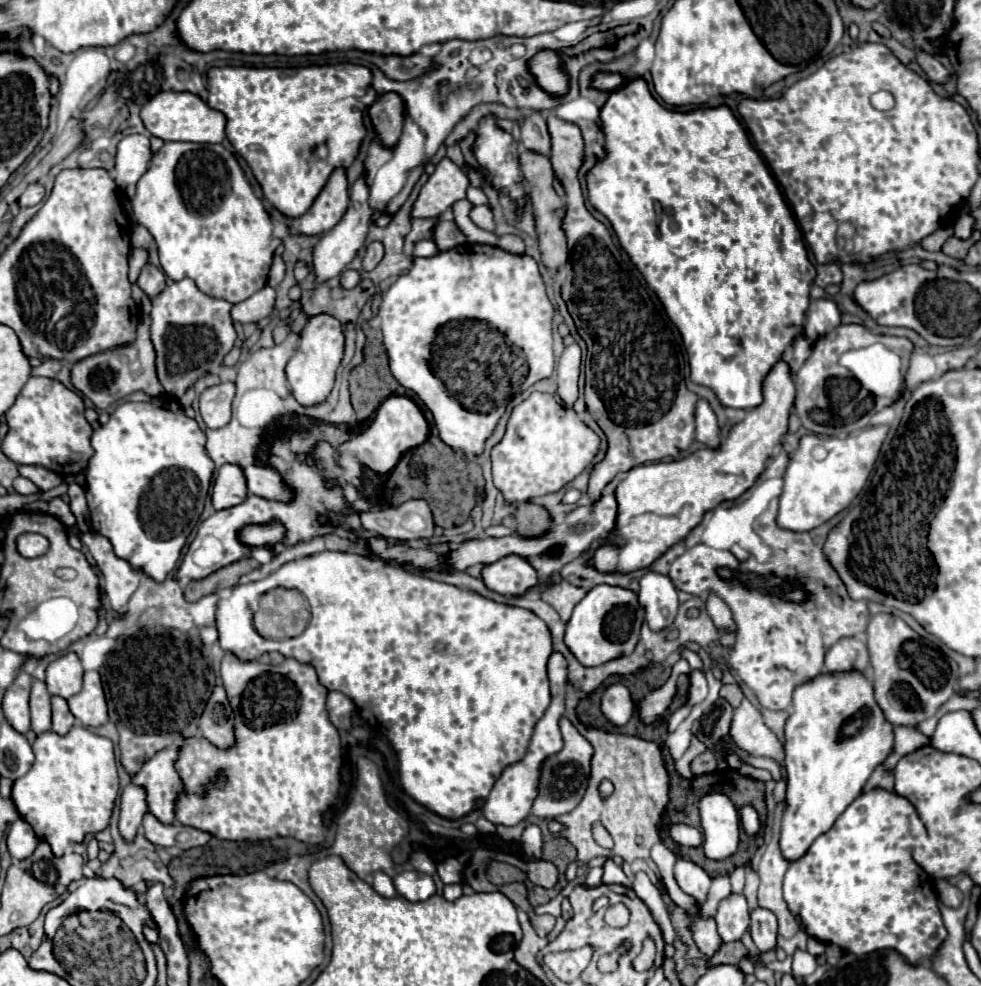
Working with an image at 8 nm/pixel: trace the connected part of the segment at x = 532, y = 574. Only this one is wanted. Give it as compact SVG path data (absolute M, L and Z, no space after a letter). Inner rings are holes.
M508 556L482 570L484 584L502 596L524 596L538 584L538 574L528 560Z

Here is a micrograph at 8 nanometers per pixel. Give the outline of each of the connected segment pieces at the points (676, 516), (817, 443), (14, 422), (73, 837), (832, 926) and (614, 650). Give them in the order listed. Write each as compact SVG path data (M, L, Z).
M778 360L762 384L764 402L746 412L746 418L732 426L718 448L702 448L682 460L652 462L636 466L616 486L618 514L610 536L590 550L588 566L598 572L630 574L652 566L670 546L682 542L706 512L720 502L736 500L766 470L774 448L788 432L788 416L796 400L796 386L790 364Z
M870 426L844 440L818 438L814 434L802 436L784 474L784 490L780 494L780 510L776 518L778 526L792 532L808 532L848 508L874 470L886 434L888 426Z
M30 378L22 392L16 398L16 404L6 412L6 422L8 422L8 434L2 442L4 454L12 458L16 464L34 464L34 466L44 466L60 476L72 476L80 474L86 468L88 458L92 456L92 446L90 446L90 436L92 436L92 426L84 418L84 402L78 394L68 390L56 380L50 378Z
M74 726L66 736L58 736L56 732L40 734L32 744L32 748L36 754L36 762L26 776L14 780L12 802L16 804L16 810L20 812L20 816L34 828L36 836L48 842L52 846L52 852L60 856L72 844L82 842L86 834L96 834L108 828L110 824L110 816L120 788L114 744L112 740L94 734L84 726Z
M884 788L862 792L836 820L836 826L832 826L828 834L816 838L800 862L790 864L784 876L784 900L790 912L800 918L808 936L826 944L836 944L844 952L864 956L876 950L896 950L912 966L932 960L948 932L940 916L934 878L912 858L918 838L926 838L926 828L916 808L904 796Z
M600 584L576 604L572 618L566 624L564 642L582 666L602 666L608 660L632 654L640 638L642 622L644 610L640 610L638 598L632 590Z

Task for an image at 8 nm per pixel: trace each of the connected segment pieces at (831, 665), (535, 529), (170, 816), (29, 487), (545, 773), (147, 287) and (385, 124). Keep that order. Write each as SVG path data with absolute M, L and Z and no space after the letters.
M842 638L828 650L824 666L828 674L842 674L842 672L866 674L870 666L868 648L864 642L856 638Z
M522 502L516 508L516 532L520 536L540 536L550 528L550 514L546 508L532 504L532 502Z
M164 748L158 754L154 754L132 778L134 784L146 790L148 810L162 824L176 822L176 802L178 796L186 792L182 778L174 766L176 760L178 760L178 748Z
M18 476L12 486L14 486L14 490L16 490L18 494L36 494L36 492L38 492L36 484L30 482L28 478L22 478L22 476Z
M568 718L560 720L560 730L564 736L564 748L550 756L548 760L544 760L542 766L542 776L540 776L540 788L538 788L538 798L534 800L532 806L532 814L544 820L552 820L558 818L570 810L574 810L588 788L588 778L590 778L590 762L594 756L594 748L592 744L574 728L574 724Z
M146 264L138 276L138 286L148 294L148 296L156 296L160 290L164 290L166 286L166 276L160 268L156 268L154 264Z
M396 92L382 94L368 108L372 124L384 146L394 146L402 132L404 122L404 100Z

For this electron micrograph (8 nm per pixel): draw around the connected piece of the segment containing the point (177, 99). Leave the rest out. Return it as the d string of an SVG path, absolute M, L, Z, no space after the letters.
M160 92L142 106L140 118L146 130L164 142L200 142L218 144L224 140L226 116L210 108L200 96L190 92Z

